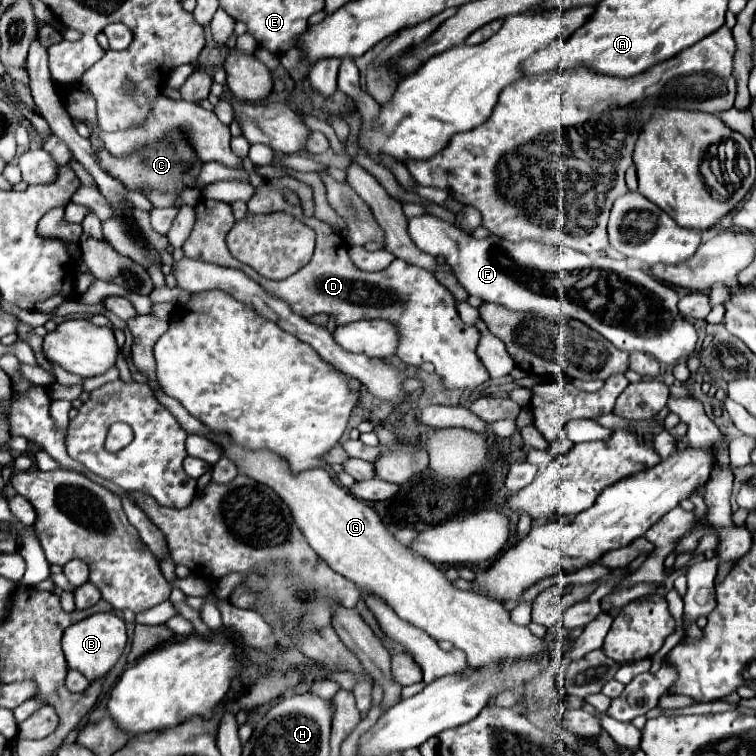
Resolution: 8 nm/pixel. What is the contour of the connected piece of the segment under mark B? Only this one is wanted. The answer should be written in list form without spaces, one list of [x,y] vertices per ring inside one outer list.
[[[110,611],[110,613],[90,615],[90,617],[74,623],[70,629],[66,629],[62,647],[64,647],[64,655],[66,655],[70,669],[80,671],[92,683],[92,681],[108,675],[108,671],[116,665],[116,661],[120,659],[120,655],[124,651],[126,639],[128,639],[128,635],[126,635],[124,619],[118,613]]]

